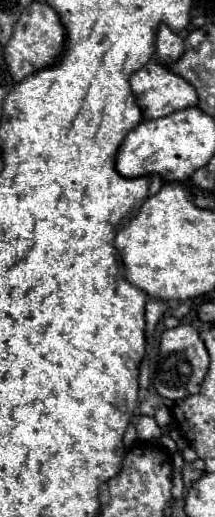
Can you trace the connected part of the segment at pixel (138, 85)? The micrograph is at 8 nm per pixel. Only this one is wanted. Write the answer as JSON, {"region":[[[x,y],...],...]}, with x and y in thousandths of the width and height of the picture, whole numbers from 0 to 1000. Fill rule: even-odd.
{"region":[[[693,116],[609,147],[609,174],[674,232],[786,224],[916,201],[907,170],[786,139],[740,116]],[[740,159],[767,159],[767,170]]]}

